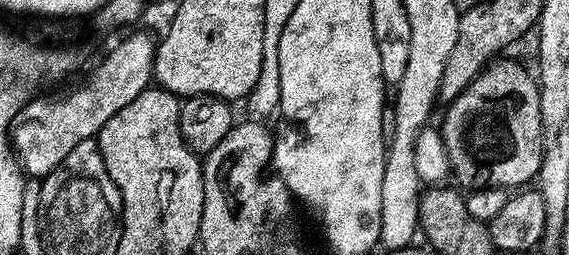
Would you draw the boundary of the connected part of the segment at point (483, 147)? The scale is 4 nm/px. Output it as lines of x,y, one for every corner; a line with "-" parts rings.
496,60
485,66
458,97
451,99
445,105
448,107
444,110
444,119
438,123
451,177
456,177
461,182
459,185
468,192
482,190
486,186
520,188
531,183
540,170
542,124
537,79
533,75
531,78
516,62
500,61

